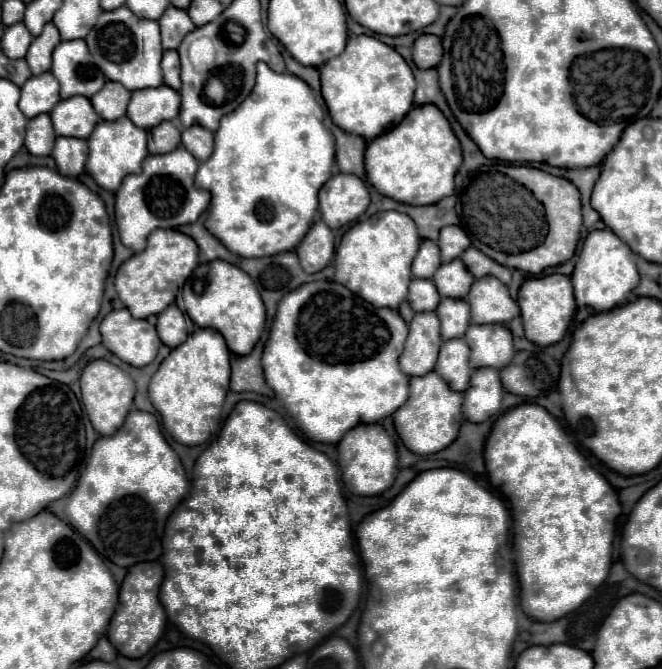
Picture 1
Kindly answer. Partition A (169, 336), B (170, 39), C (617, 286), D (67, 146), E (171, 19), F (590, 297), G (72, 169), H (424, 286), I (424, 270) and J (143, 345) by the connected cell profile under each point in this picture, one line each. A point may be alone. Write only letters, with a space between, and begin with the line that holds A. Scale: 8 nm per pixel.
A
B E
C F
D G
H
I
J

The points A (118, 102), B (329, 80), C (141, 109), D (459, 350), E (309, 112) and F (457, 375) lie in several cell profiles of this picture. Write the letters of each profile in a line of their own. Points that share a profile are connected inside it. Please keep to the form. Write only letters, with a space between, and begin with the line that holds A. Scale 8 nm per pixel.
A
B
C
D F
E

